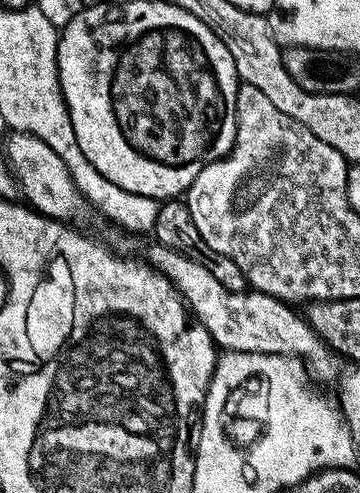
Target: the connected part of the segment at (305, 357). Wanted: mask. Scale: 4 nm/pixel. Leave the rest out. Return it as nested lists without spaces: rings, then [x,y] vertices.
[[[155,242],[152,245],[152,248],[147,252],[148,257],[146,256],[151,267],[162,274],[164,278],[171,281],[172,286],[182,296],[184,304],[193,313],[195,319],[205,326],[205,330],[209,330],[212,340],[215,341],[220,349],[228,352],[260,352],[261,354],[277,354],[278,356],[298,358],[303,361],[308,373],[314,374],[316,372],[323,380],[334,378],[335,360],[337,361],[336,353],[332,352],[330,347],[320,340],[319,333],[311,329],[310,324],[300,313],[298,316],[291,309],[294,307],[290,303],[264,292],[225,290],[225,286],[221,286],[221,282],[217,282],[217,278],[213,278],[213,274],[209,274],[209,270],[205,270],[205,266],[201,266],[201,262],[193,262],[179,252],[169,250],[164,244]]]

